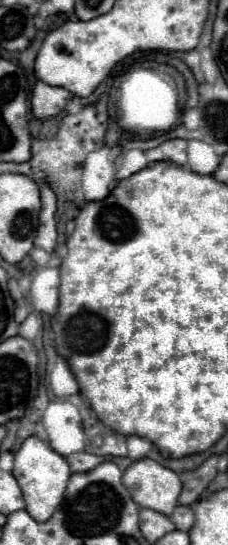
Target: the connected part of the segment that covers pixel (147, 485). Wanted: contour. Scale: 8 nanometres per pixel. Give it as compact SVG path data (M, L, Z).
M139 459L123 473L123 483L139 507L171 515L177 507L181 481L177 473L153 459Z

